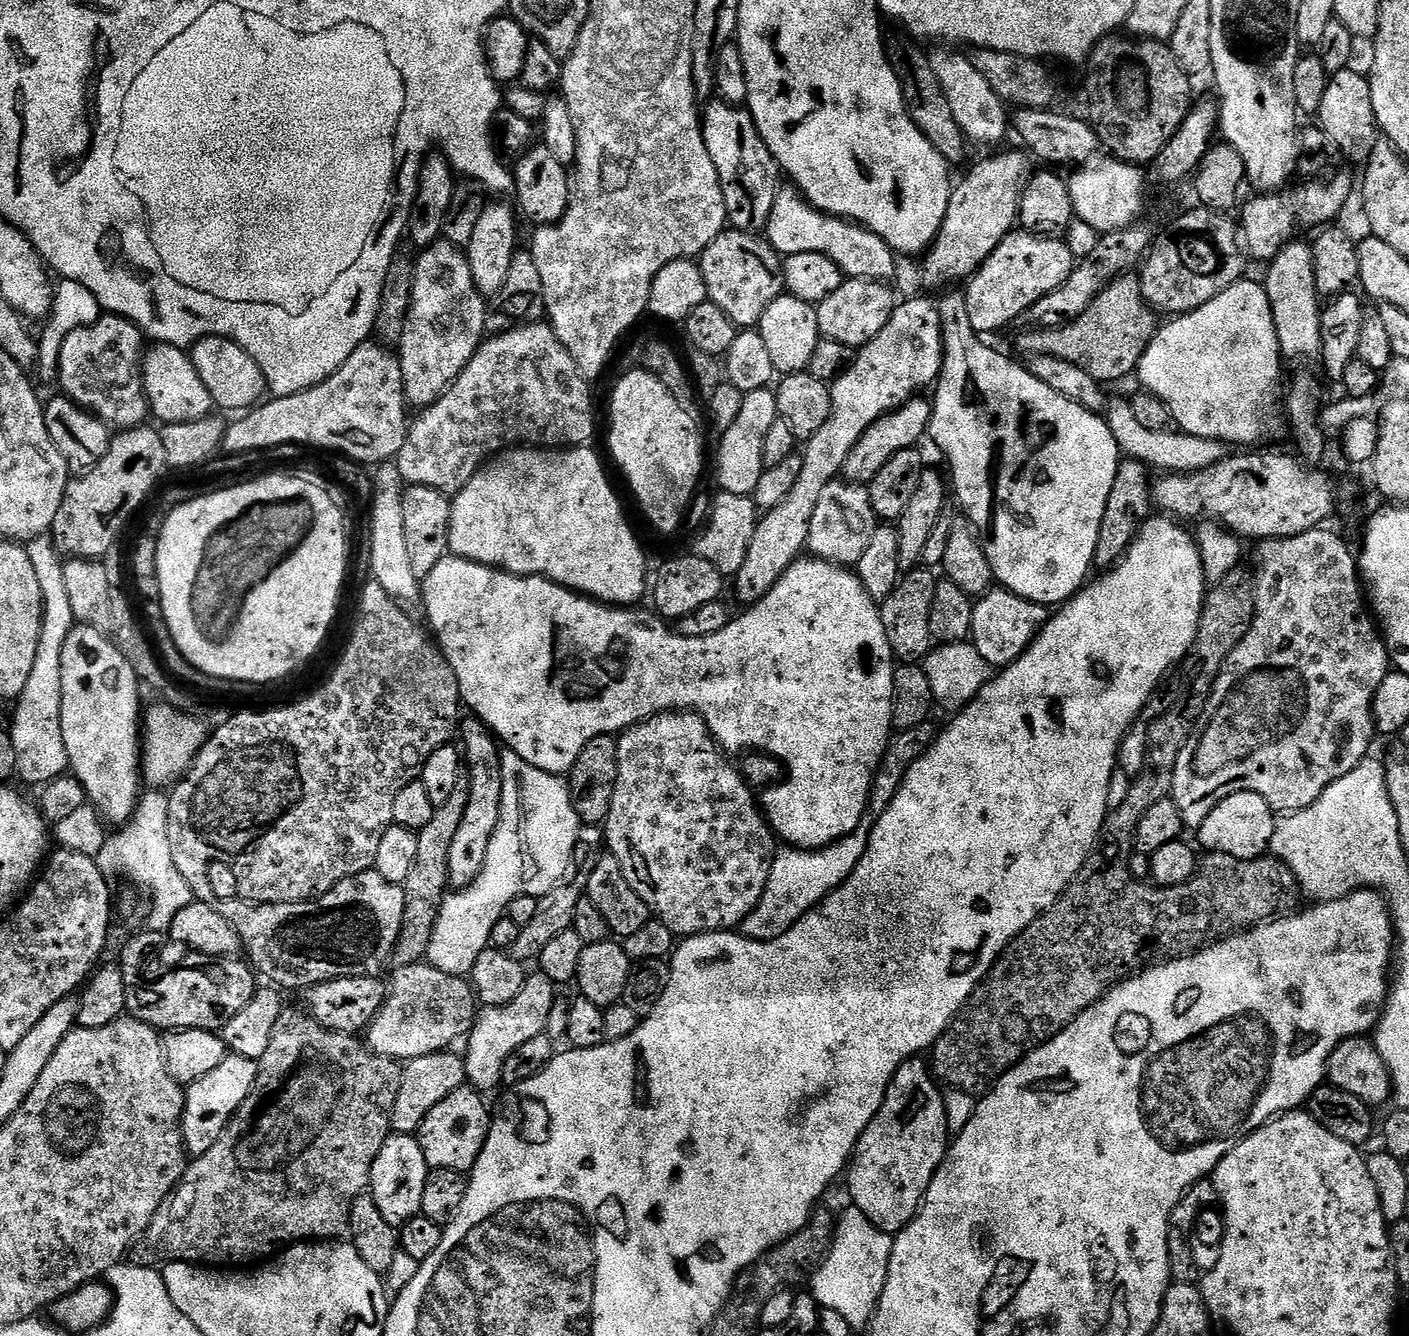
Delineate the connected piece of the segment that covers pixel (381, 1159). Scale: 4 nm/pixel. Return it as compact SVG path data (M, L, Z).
M392 1134L382 1146L378 1158L374 1158L370 1194L382 1210L382 1218L397 1226L410 1222L410 1218L420 1215L422 1190L426 1190L429 1166L422 1154L419 1139L412 1134Z

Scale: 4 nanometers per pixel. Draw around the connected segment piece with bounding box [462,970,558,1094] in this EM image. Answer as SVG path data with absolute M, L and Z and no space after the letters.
M539 970L534 974L525 975L522 990L506 1006L493 1008L481 1007L472 1031L466 1037L468 1049L463 1049L464 1065L468 1075L467 1083L481 1094L488 1094L491 1088L501 1087L502 1066L506 1066L506 1058L523 1046L529 1038L538 1038L538 1034L545 1032L547 1019L553 1008L557 1007L557 985L552 983L546 974Z

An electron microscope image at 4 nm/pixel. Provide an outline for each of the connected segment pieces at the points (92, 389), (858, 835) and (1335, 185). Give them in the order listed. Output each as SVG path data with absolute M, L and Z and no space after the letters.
M101 314L93 325L82 325L80 328L74 330L69 337L62 343L60 370L58 377L59 391L68 399L74 401L79 408L85 408L87 412L92 413L93 416L99 418L103 424L107 424L109 429L123 430L125 428L138 428L145 423L144 419L149 419L150 409L148 407L148 395L144 389L144 354L146 351L146 337L140 331L140 327L134 323L133 320L128 319L126 316L113 316L111 314Z
M862 823L838 842L824 848L781 847L772 863L772 873L758 906L743 922L743 935L752 940L773 940L786 934L790 926L797 924L811 908L818 907L846 882L846 878L850 878L850 874L854 874L854 866L858 866L862 854L866 854L869 831L869 825Z
M1336 176L1333 180L1312 180L1297 188L1285 187L1275 192L1256 194L1253 200L1245 199L1239 209L1238 228L1242 233L1242 244L1247 255L1256 260L1270 262L1293 239L1299 228L1328 226L1354 196L1354 180L1348 176Z

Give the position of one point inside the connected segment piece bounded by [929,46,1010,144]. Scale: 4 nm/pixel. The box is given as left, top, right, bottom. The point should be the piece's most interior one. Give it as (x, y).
(980, 112)

